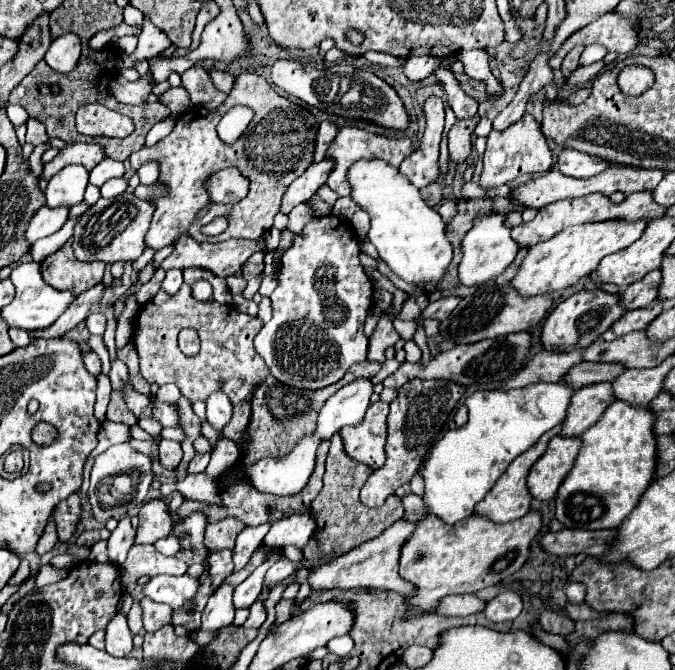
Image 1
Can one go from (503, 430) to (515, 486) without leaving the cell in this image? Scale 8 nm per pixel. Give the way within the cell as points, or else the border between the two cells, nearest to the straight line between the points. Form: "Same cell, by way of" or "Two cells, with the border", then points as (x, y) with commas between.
Two cells, with the border (489, 492), (492, 491), (494, 484), (500, 479), (500, 476), (504, 475), (506, 468), (520, 454), (527, 452), (535, 444)

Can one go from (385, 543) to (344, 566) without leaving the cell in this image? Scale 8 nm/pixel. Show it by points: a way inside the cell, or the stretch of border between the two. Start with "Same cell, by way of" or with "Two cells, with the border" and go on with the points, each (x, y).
Same cell, by way of (346, 563)

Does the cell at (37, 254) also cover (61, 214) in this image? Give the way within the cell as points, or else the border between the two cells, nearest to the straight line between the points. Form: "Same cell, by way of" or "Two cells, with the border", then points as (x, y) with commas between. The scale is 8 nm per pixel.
Two cells, with the border (31, 243), (36, 242), (40, 238), (55, 234), (69, 219)

